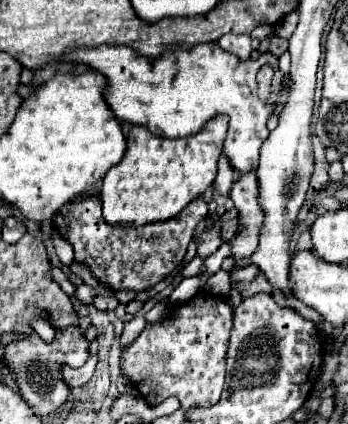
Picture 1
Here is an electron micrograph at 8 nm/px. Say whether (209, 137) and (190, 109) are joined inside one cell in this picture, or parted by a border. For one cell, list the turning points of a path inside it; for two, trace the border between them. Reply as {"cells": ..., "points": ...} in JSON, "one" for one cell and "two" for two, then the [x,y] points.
{"cells":"two","points":[[162,138],[189,138],[201,132],[212,118],[226,115],[229,118],[229,128],[223,143],[223,155]]}

